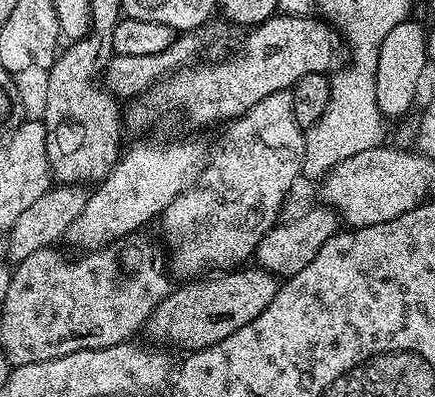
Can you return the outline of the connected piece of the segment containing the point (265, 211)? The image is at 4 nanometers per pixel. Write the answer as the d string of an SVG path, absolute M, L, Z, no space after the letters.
M288 90L261 99L226 129L219 150L210 154L199 178L161 215L163 237L171 252L170 272L180 273L183 279L195 279L208 271L230 271L250 262L263 236L280 220L283 200L303 171L305 130L293 119Z

